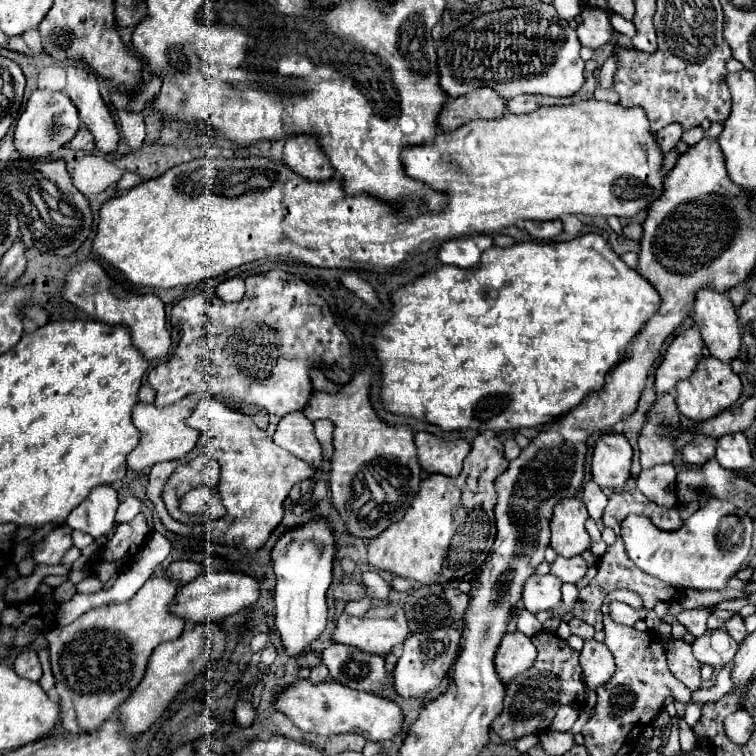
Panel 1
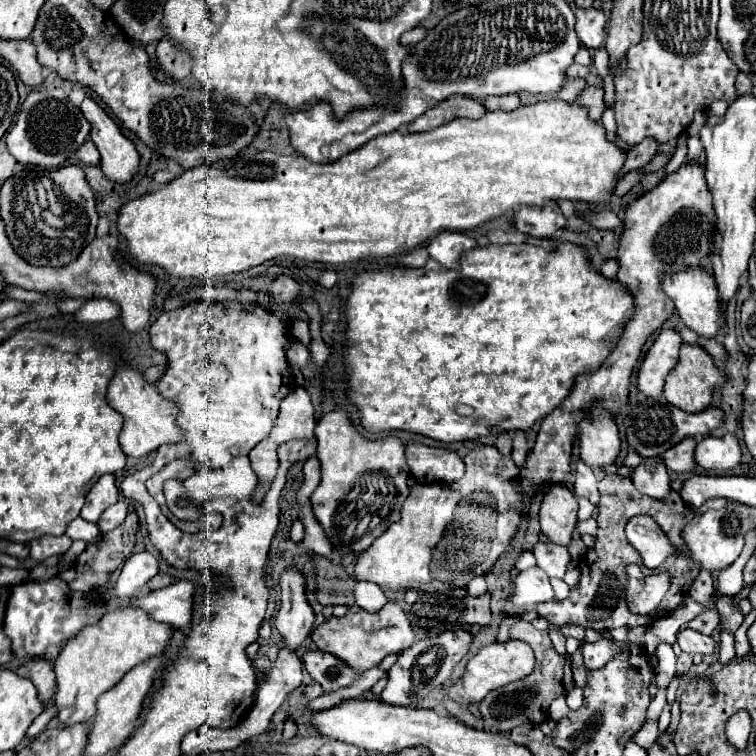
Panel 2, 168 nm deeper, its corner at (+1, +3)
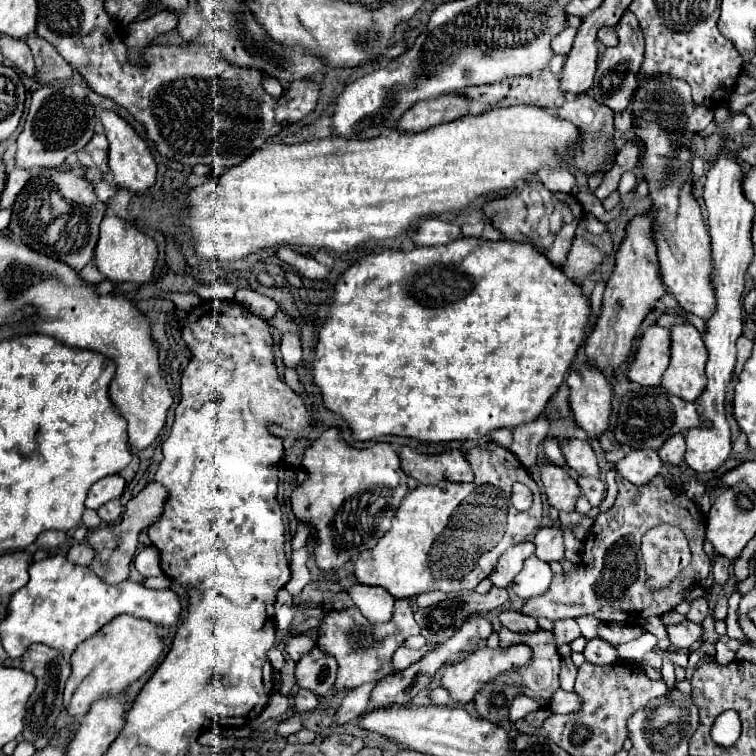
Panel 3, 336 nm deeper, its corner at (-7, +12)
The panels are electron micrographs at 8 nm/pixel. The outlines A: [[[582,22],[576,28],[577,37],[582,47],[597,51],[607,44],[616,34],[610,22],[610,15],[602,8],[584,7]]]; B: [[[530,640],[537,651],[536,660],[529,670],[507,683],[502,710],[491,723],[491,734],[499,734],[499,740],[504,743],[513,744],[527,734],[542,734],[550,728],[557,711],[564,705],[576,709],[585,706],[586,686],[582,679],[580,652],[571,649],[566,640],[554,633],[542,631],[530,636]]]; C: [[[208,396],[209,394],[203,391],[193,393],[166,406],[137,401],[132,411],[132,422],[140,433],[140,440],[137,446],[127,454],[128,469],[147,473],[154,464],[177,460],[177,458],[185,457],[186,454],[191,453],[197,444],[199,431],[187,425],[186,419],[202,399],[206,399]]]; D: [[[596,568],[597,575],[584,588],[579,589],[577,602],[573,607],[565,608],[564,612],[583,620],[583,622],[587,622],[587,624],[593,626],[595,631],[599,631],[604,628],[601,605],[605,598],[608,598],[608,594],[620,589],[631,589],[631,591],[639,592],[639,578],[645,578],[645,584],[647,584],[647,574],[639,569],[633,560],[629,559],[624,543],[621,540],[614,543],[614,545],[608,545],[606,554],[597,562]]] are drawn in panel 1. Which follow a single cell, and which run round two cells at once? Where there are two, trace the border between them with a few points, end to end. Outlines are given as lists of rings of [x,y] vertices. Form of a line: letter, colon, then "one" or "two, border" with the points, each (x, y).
A: one
B: one
C: one
D: one

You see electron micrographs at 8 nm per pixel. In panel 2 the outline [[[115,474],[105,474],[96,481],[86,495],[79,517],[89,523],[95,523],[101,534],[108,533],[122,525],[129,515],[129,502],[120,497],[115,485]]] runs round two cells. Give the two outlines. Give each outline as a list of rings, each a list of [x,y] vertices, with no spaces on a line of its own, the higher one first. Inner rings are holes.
[[[115,474],[102,475],[90,488],[79,515],[84,521],[98,524],[102,513],[119,501],[121,497],[119,489],[115,485],[115,476]]]
[[[120,498],[117,503],[108,507],[100,519],[98,520],[98,528],[100,528],[101,534],[108,533],[122,525],[125,521],[126,516],[129,515],[128,507],[129,502],[125,499]]]

